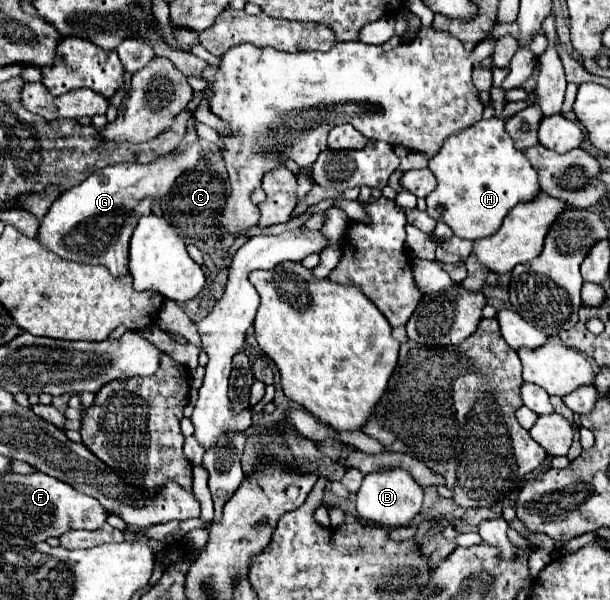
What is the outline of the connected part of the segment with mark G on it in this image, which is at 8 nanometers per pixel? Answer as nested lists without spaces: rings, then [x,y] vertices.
[[[198,142],[184,152],[172,152],[150,164],[114,164],[106,166],[82,184],[62,192],[50,206],[50,212],[42,218],[38,228],[38,240],[50,248],[50,252],[62,256],[62,260],[104,266],[112,276],[128,274],[128,240],[138,224],[138,218],[150,214],[154,200],[162,200],[174,186],[176,178],[196,166],[200,156]]]

